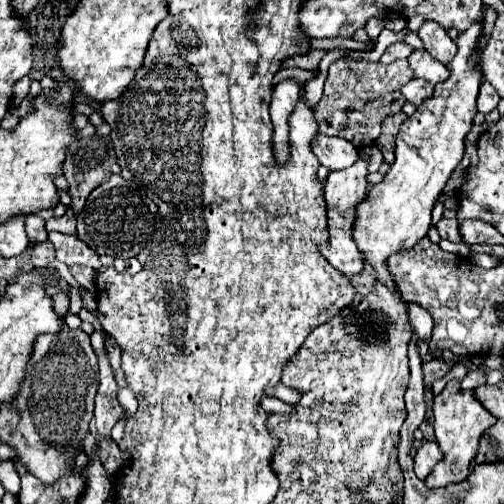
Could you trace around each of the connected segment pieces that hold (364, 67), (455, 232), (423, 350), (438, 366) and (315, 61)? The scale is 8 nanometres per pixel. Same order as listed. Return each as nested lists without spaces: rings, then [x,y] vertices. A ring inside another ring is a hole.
[[[405,59],[395,61],[393,65],[383,65],[383,63],[367,63],[367,61],[335,61],[329,67],[327,81],[325,81],[325,93],[323,99],[313,107],[313,117],[319,125],[319,133],[323,135],[339,135],[357,145],[357,149],[373,145],[375,139],[381,135],[381,123],[385,117],[391,117],[401,111],[405,97],[401,95],[401,87],[413,79],[413,71]]]
[[[441,219],[435,227],[437,227],[437,231],[439,231],[439,235],[443,237],[443,239],[449,239],[449,241],[461,241],[461,235],[459,235],[459,227],[457,227],[457,219]]]
[[[407,303],[407,311],[409,311],[409,325],[411,325],[411,333],[417,337],[417,349],[419,349],[419,355],[425,357],[429,353],[427,349],[427,343],[429,343],[429,337],[431,337],[431,329],[433,329],[433,319],[431,315],[415,305],[415,303]]]
[[[423,361],[423,383],[425,387],[431,387],[433,381],[445,377],[451,371],[451,365],[447,365],[445,361]]]
[[[311,50],[305,56],[297,56],[289,58],[282,63],[283,68],[298,67],[305,70],[311,70],[315,67],[318,67],[320,61],[328,53],[324,50]]]

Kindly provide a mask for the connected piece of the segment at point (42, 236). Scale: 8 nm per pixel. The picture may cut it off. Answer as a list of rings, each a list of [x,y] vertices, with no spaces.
[[[29,215],[29,219],[27,219],[27,235],[29,235],[31,243],[39,243],[39,241],[47,239],[48,232],[45,225],[45,219],[41,219],[39,215]]]

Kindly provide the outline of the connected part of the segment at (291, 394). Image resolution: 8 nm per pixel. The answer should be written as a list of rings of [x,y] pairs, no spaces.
[[[279,384],[275,387],[266,387],[265,395],[270,397],[276,397],[286,403],[295,405],[300,400],[301,394],[290,387],[286,387],[283,384]]]

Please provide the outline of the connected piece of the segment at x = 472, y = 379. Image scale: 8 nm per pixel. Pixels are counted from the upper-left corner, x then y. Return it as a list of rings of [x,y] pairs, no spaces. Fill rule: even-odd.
[[[475,369],[475,371],[469,371],[467,377],[461,381],[461,389],[463,391],[473,391],[483,383],[485,383],[485,373],[481,369]]]

